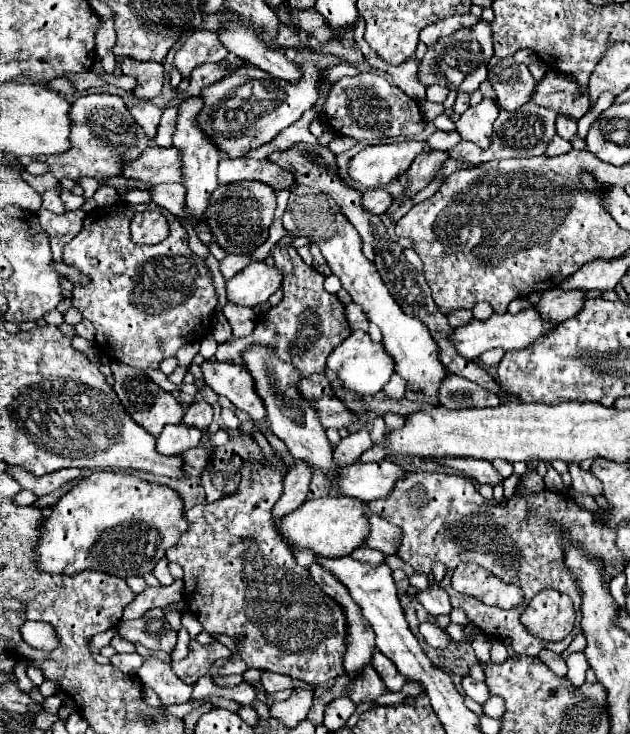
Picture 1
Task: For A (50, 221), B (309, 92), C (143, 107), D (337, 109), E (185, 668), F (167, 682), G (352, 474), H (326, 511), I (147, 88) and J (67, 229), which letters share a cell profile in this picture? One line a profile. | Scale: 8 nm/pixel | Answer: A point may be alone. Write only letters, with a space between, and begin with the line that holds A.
A J
B
C
D
E
F
G
H
I

